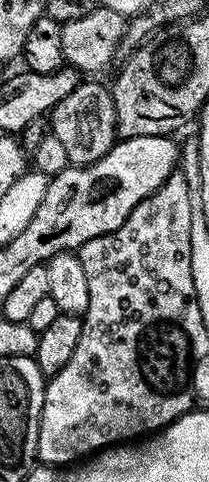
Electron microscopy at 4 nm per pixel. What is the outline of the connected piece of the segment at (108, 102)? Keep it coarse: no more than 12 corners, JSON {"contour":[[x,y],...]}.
{"contour":[[80,81],[50,112],[69,164],[88,167],[117,143],[115,101]]}

